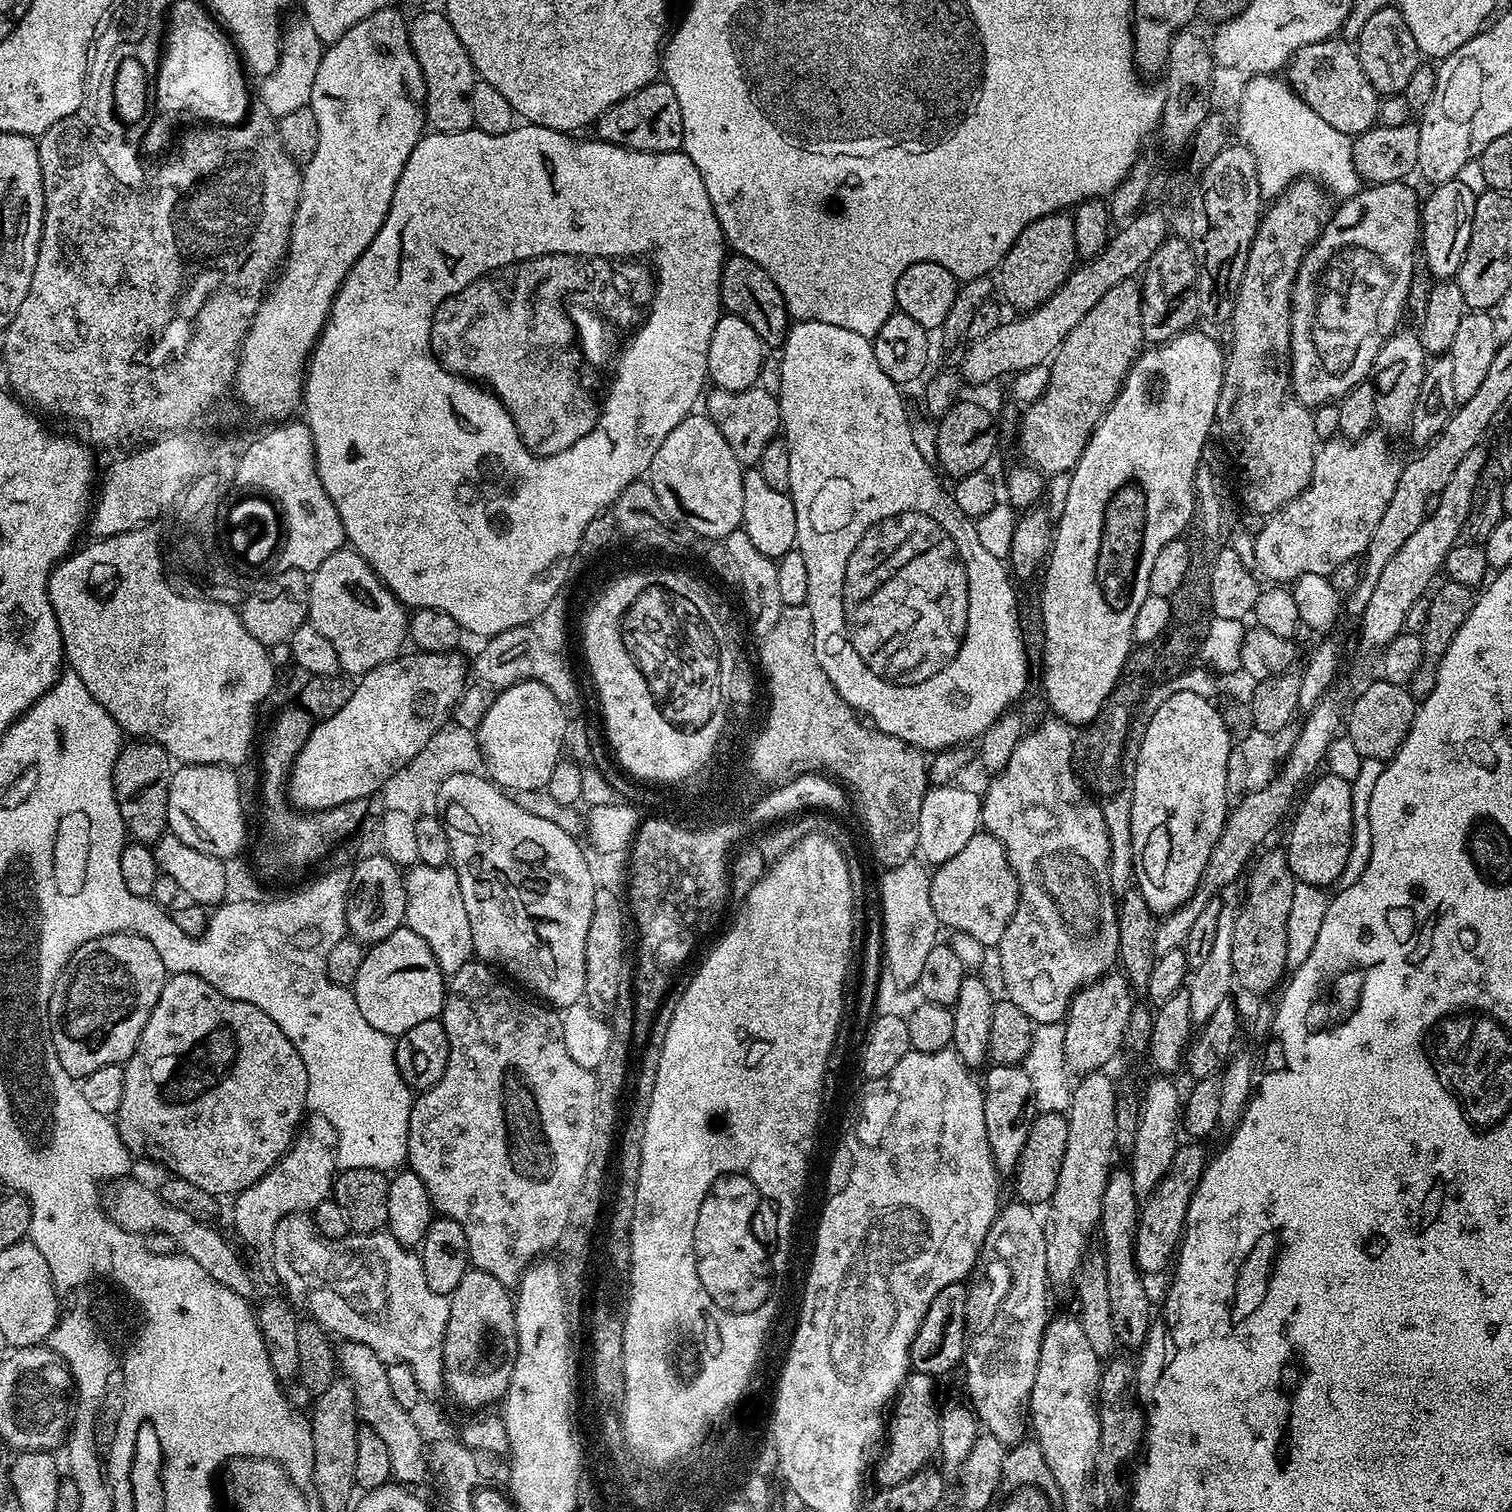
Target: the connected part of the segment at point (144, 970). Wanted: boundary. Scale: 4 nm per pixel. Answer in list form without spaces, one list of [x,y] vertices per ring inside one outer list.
[[[135,932],[99,936],[80,947],[58,978],[48,1007],[52,1041],[54,1050],[58,1050],[62,1070],[71,1076],[83,1078],[94,1074],[94,1070],[102,1070],[102,1066],[127,1064],[138,1046],[138,1038],[142,1038],[142,1030],[146,1030],[146,1022],[158,1002],[158,994],[162,994],[165,979],[166,973],[162,958],[158,958],[158,950],[154,950],[146,938]]]

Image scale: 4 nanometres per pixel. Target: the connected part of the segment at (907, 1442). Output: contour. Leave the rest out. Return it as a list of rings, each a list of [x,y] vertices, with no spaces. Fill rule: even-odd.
[[[926,1376],[917,1379],[916,1396],[912,1396],[908,1400],[907,1391],[901,1390],[897,1392],[895,1403],[890,1408],[890,1419],[886,1424],[886,1447],[883,1449],[882,1455],[874,1466],[874,1476],[876,1472],[876,1480],[882,1488],[893,1488],[894,1485],[901,1485],[902,1482],[908,1481],[914,1474],[929,1467],[937,1459],[939,1448],[939,1420],[941,1413],[941,1405],[936,1404],[936,1384],[937,1377]],[[908,1400],[908,1409],[905,1410],[902,1405]],[[904,1424],[904,1441],[900,1441],[900,1427]],[[884,1456],[884,1457],[883,1457]]]

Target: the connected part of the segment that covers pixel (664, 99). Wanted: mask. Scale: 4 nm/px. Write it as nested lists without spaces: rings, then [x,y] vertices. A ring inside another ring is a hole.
[[[667,82],[648,84],[642,90],[622,98],[608,112],[603,112],[594,125],[595,135],[630,150],[643,152],[678,152],[684,147],[682,106],[678,106],[678,94]]]

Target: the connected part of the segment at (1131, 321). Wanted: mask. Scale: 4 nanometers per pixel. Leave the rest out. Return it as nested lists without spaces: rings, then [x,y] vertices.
[[[1135,279],[1118,282],[1070,330],[1050,364],[1051,378],[1044,395],[1027,405],[1020,424],[1020,448],[1031,467],[1041,473],[1071,473],[1108,408],[1125,384],[1132,364],[1145,347],[1142,330],[1144,294]]]

